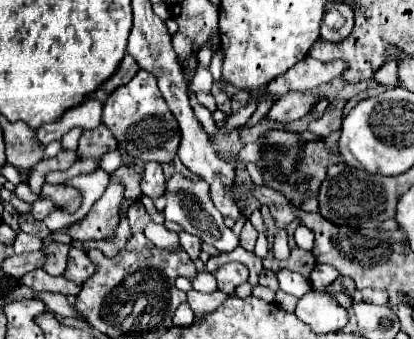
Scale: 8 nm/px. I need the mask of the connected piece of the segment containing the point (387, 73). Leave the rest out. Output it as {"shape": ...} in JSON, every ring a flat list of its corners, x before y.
{"shape":[[386,61,374,75,372,75,374,81,382,83,382,85,388,85,388,87,396,87,398,85,398,79,396,79,396,67,394,67,394,61]]}

